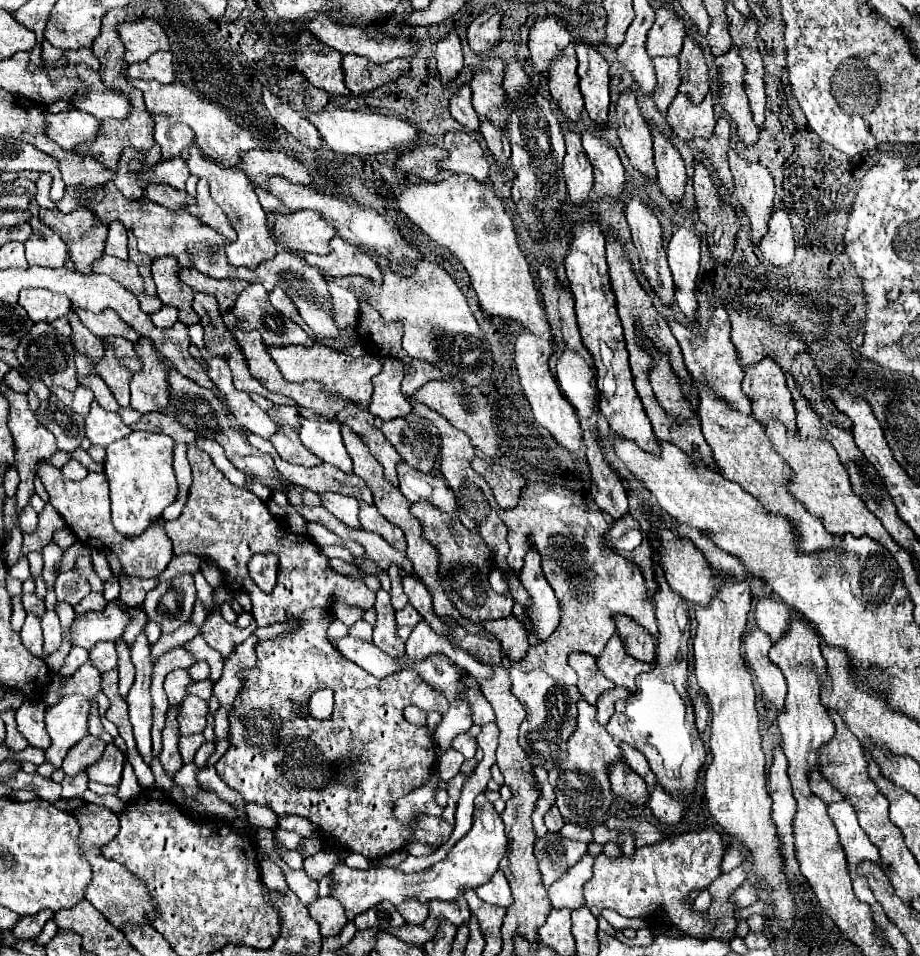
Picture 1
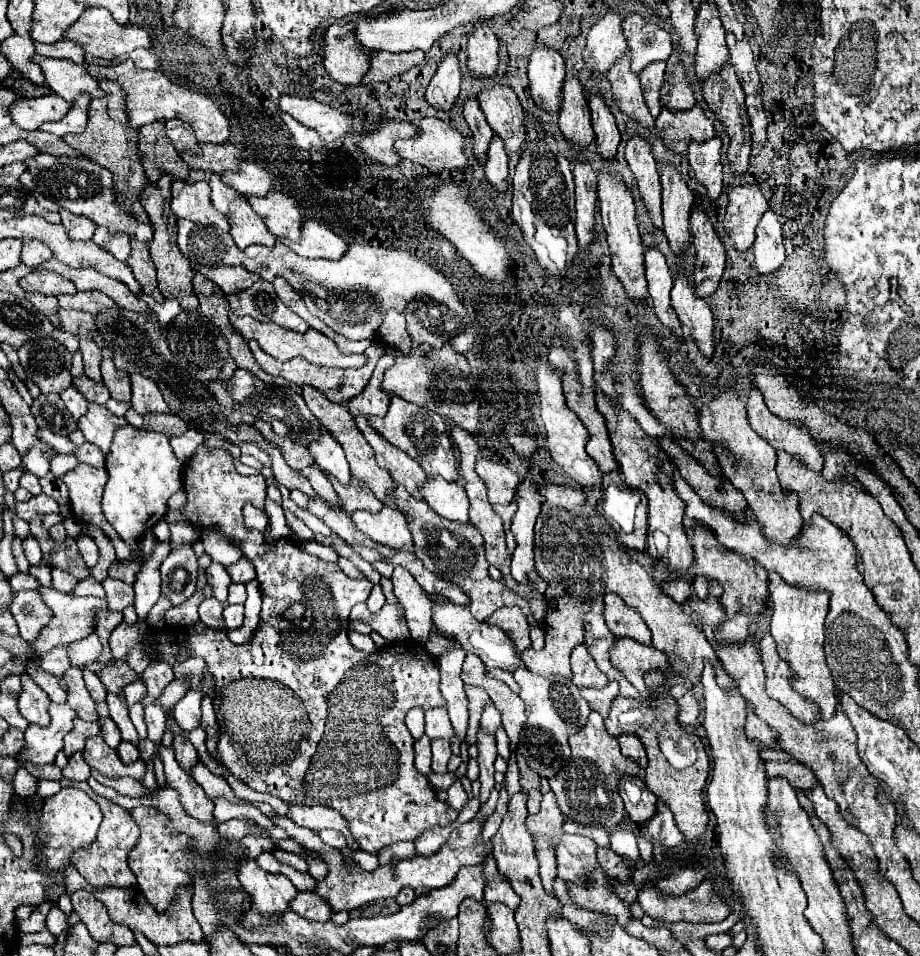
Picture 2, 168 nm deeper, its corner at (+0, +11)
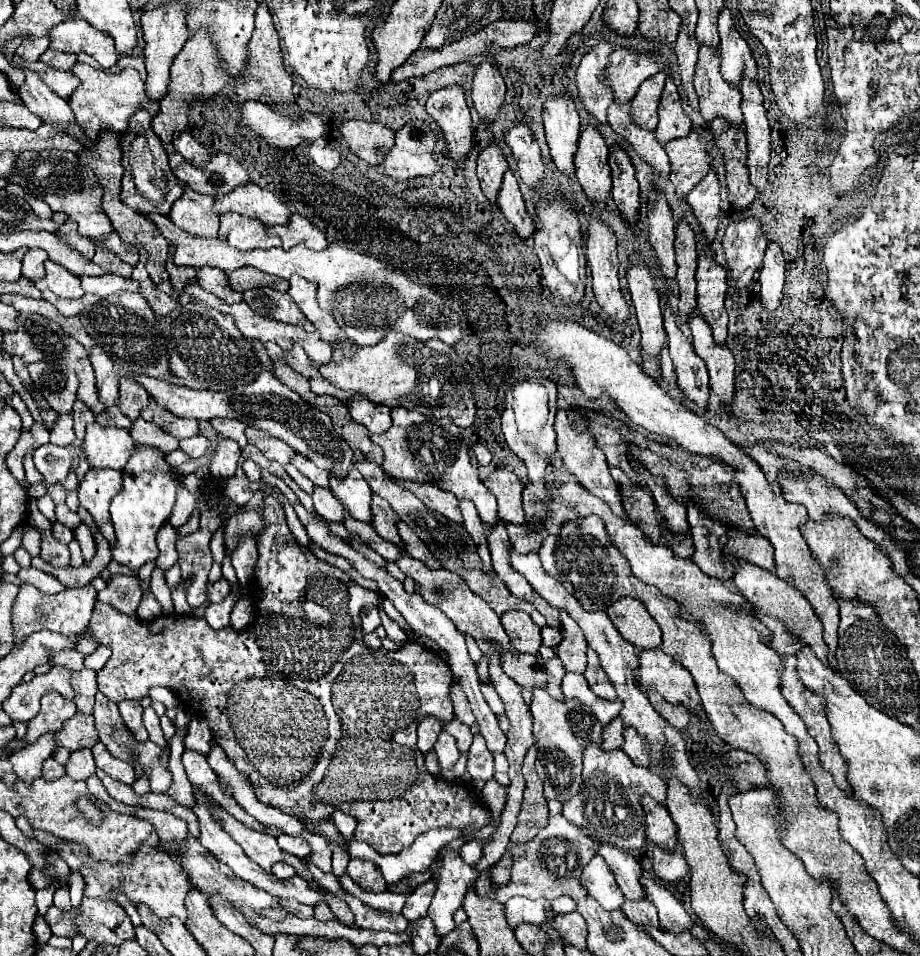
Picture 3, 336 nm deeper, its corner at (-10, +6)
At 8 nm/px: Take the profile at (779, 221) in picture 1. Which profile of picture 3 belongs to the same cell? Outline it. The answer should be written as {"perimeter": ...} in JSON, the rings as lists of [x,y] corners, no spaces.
{"perimeter":[[[769,242],[765,250],[765,258],[761,264],[761,300],[767,310],[775,310],[783,296],[783,282],[785,282],[785,256],[777,242]]]}

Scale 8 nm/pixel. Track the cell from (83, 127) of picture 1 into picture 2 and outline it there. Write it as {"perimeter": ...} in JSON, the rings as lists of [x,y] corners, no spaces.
{"perimeter":[[[55,93],[33,99],[17,97],[9,107],[9,115],[21,129],[33,131],[39,129],[39,125],[43,125],[45,121],[61,121],[67,115],[69,107],[71,105]]]}

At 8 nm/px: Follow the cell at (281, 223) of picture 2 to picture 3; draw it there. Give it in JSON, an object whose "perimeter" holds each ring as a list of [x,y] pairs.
{"perimeter":[[[247,184],[247,186],[239,186],[235,190],[231,190],[225,196],[219,196],[215,200],[215,212],[223,214],[223,212],[241,212],[245,216],[251,218],[263,218],[265,224],[279,224],[285,226],[289,224],[291,218],[291,210],[285,202],[281,202],[275,194],[271,194],[269,190],[259,188],[257,184]]]}

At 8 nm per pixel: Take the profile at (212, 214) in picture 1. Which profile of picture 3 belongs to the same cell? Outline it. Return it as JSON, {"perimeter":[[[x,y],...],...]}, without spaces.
{"perimeter":[[[185,190],[183,196],[173,204],[169,218],[183,230],[205,236],[205,238],[215,238],[219,236],[219,216],[213,210],[215,198],[213,196],[203,196],[197,194],[195,190]]]}

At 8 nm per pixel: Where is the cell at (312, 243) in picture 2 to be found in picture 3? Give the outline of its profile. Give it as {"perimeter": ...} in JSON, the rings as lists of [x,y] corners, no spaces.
{"perimeter":[[[291,214],[289,226],[269,226],[269,232],[279,236],[283,240],[283,248],[287,250],[295,244],[305,244],[313,250],[323,250],[329,246],[325,232],[299,214]]]}

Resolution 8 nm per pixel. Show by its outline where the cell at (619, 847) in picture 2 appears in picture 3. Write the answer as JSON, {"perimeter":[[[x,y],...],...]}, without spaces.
{"perimeter":[[[641,870],[641,882],[645,886],[645,894],[651,898],[651,902],[655,904],[659,912],[659,922],[661,922],[663,932],[683,934],[687,932],[687,928],[695,924],[693,916],[685,912],[685,908],[679,904],[673,892],[667,890],[663,884],[659,884],[651,872]]]}

